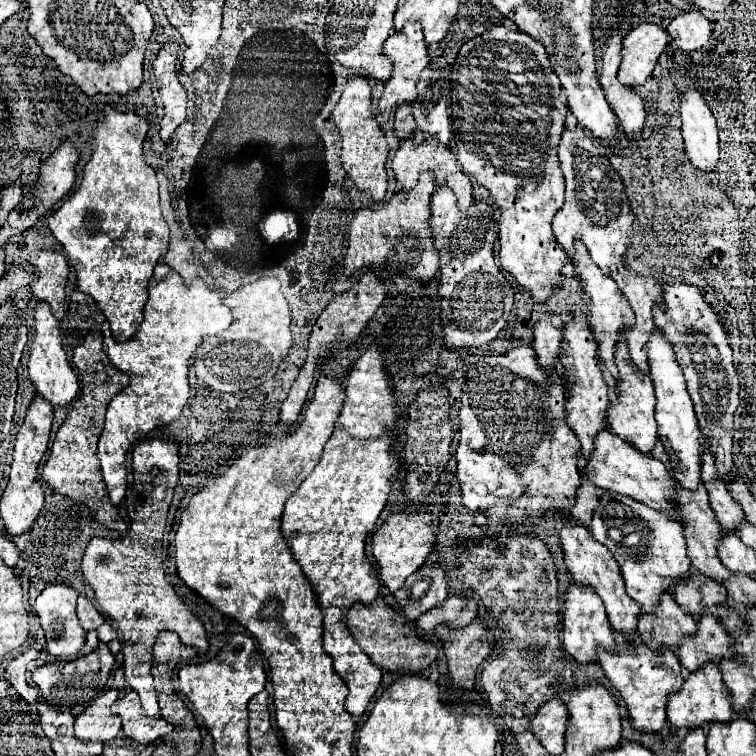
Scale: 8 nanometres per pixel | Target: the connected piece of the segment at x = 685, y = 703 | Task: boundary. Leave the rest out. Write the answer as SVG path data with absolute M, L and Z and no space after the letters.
M707 663L699 671L691 673L683 683L683 689L673 693L667 703L667 719L677 729L697 729L709 723L729 723L735 717L731 709L731 695L721 679L721 671L717 665Z

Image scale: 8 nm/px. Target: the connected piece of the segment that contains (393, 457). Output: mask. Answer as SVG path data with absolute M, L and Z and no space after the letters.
M375 343L365 349L365 353L357 359L353 365L349 377L347 377L347 399L343 405L343 411L335 423L331 439L325 443L323 457L313 469L313 473L301 483L301 487L287 499L285 511L283 511L283 535L289 541L293 549L295 561L303 567L305 577L313 585L319 607L323 611L323 647L333 657L335 671L343 677L343 681L349 687L349 695L345 701L345 709L353 717L361 717L367 709L367 703L375 695L379 683L381 683L381 667L377 667L367 653L357 645L353 635L347 629L347 609L353 603L371 603L379 593L379 579L373 573L373 567L365 555L365 539L373 531L387 497L391 493L391 485L397 479L399 473L399 455L395 449L397 443L397 419L401 417L399 403L393 395L393 385L387 375L385 353L381 353L381 347Z

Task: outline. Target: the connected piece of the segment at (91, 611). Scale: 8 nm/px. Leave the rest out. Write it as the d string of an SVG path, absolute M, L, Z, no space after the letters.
M79 595L77 615L79 615L79 621L81 621L81 625L85 627L85 631L97 629L97 627L103 625L103 621L105 621L105 617L97 611L97 607L95 607L85 595Z

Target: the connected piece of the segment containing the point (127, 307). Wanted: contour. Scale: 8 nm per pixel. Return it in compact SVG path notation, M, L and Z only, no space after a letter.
M105 107L103 119L95 125L93 131L91 159L85 165L81 185L49 217L51 233L63 245L67 257L71 259L69 263L75 267L79 291L91 295L97 301L117 341L127 341L139 329L143 319L143 305L147 303L149 279L153 277L153 269L169 245L169 227L161 215L155 171L143 159L143 141L147 131L149 123L133 111L121 113L113 107Z

